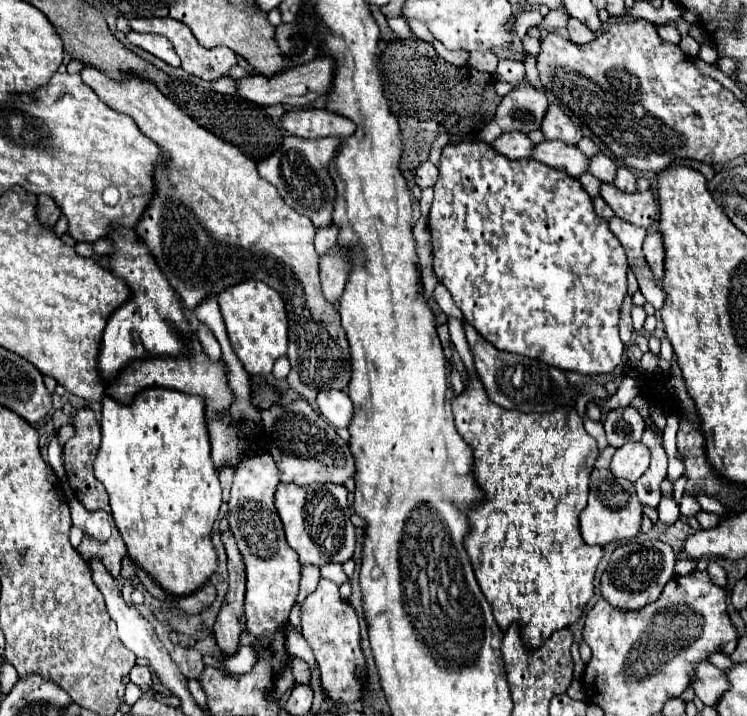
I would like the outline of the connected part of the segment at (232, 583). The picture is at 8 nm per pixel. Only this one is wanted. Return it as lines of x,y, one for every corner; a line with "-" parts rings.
222,531
222,543
228,555
228,593
218,611
212,633
218,647
226,655
230,655
238,649
240,633
246,631
246,617
244,617
246,573
244,573
244,561
236,547
232,531

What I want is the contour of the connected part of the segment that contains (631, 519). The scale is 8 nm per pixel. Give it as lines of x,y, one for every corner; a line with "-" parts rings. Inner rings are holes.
594,469
590,483
588,505
580,515
580,533
586,545
608,545
612,541
632,539
638,535
642,521
642,505
636,497
634,483
626,483
624,479
616,479
608,469

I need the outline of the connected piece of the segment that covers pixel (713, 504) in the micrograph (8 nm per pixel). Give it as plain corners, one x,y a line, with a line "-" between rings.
698,493
696,500
704,511
713,512
721,518
726,517
727,512
724,506
720,501
714,499
714,497
708,497
708,495
706,495
705,493

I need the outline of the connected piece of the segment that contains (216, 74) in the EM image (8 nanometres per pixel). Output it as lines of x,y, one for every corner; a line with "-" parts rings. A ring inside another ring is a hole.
150,19
148,33
160,33
170,39
174,51
182,59
182,69
204,79
214,81
228,77
228,71
238,63
236,53
228,47
206,49
196,43
192,31
174,19

